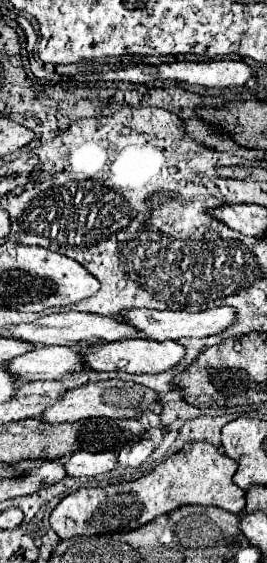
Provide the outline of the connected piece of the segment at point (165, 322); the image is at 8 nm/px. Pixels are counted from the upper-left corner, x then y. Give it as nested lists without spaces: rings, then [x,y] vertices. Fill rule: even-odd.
[[[216,307],[216,309],[206,309],[200,313],[186,313],[186,311],[154,311],[154,309],[134,309],[134,311],[124,311],[120,315],[124,321],[132,323],[138,327],[142,333],[146,333],[154,341],[178,341],[182,337],[210,337],[210,335],[220,335],[226,331],[234,321],[236,321],[236,311],[234,307]]]

